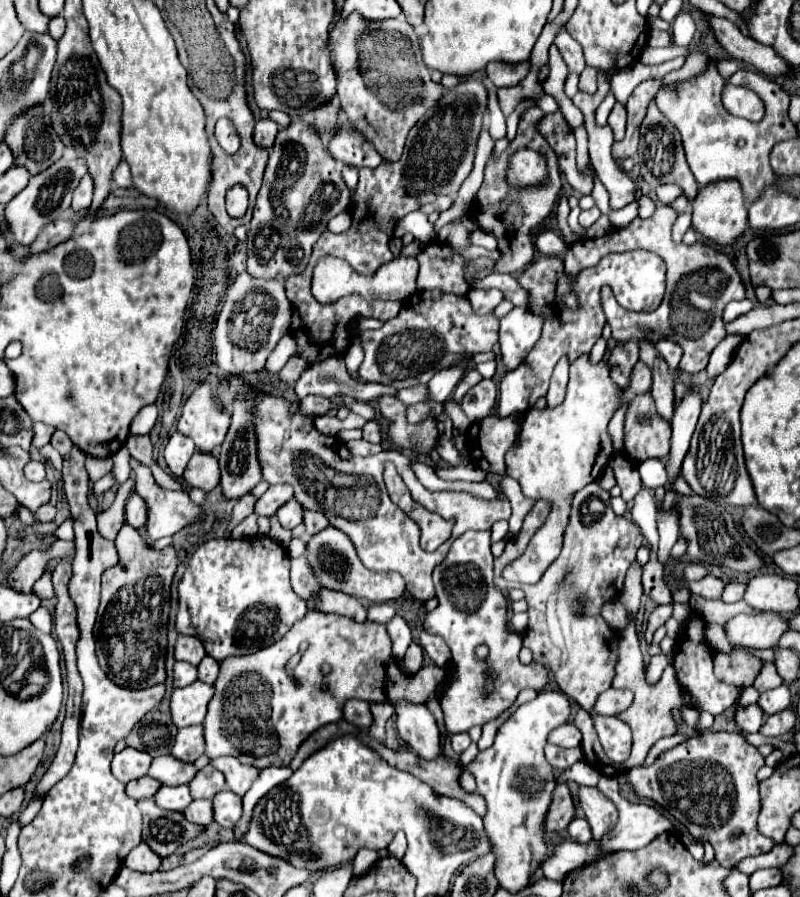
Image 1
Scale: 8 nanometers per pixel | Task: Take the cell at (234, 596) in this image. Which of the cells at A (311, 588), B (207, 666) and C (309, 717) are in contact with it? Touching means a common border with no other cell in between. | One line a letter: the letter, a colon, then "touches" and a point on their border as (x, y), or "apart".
A: touches (291, 585)
B: touches (213, 658)
C: touches (270, 644)

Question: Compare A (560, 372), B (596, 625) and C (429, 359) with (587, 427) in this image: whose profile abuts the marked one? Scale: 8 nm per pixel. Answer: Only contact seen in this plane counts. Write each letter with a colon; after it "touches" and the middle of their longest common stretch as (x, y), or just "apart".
A: touches (565, 389)
B: touches (563, 535)
C: apart

